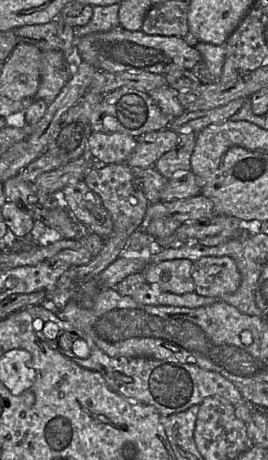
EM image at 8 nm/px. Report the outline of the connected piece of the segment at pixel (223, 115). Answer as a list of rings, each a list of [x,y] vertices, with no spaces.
[[[239,98],[213,109],[186,112],[178,118],[171,120],[167,128],[178,134],[180,132],[194,132],[196,134],[211,124],[228,120],[240,110],[246,99],[249,98]]]

